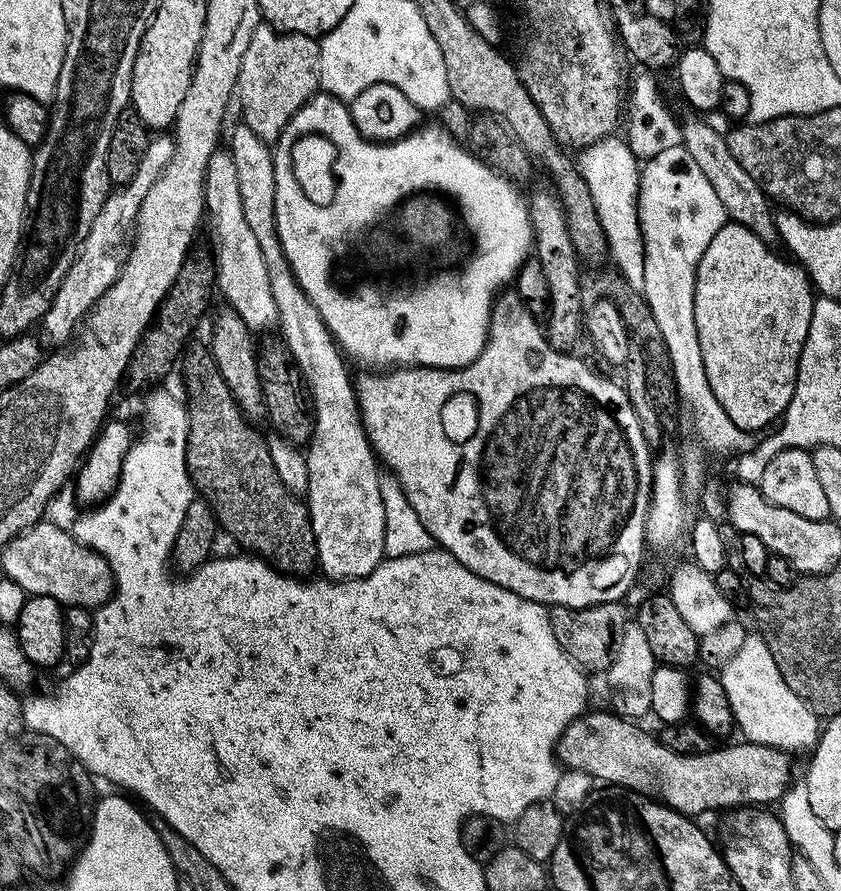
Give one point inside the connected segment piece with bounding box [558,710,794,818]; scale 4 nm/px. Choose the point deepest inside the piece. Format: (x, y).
(608, 747)

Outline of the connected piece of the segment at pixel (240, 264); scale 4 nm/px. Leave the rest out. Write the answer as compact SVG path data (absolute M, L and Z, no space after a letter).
M217 150L208 163L208 173L204 179L204 206L206 224L212 227L211 251L216 261L216 288L225 296L229 307L246 322L253 333L260 334L267 328L277 327L280 314L270 288L270 270L246 222L246 210L242 210L242 190L238 186L238 169L234 164L231 151Z

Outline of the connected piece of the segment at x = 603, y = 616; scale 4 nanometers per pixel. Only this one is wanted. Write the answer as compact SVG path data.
M623 603L595 604L589 608L553 607L548 620L554 630L554 638L562 646L569 658L589 673L607 673L609 666L622 646L622 634L625 624L629 623L630 612Z

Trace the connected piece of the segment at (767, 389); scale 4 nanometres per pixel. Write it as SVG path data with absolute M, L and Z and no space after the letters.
M727 222L719 230L710 246L702 256L697 268L696 285L694 286L694 320L697 324L698 342L701 343L702 362L705 363L706 377L709 379L714 397L721 403L723 410L730 416L730 421L742 431L751 434L758 433L759 428L775 425L784 415L784 411L790 406L790 398L794 394L794 382L798 374L798 362L802 354L802 346L806 342L806 334L810 330L810 318L812 317L812 301L814 289L808 277L808 271L803 265L787 255L779 256L771 243L764 241L753 230L744 225Z

